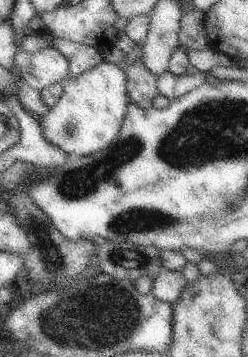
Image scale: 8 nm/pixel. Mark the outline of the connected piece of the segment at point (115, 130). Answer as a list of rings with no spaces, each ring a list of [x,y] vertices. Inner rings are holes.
[[[104,59],[82,75],[64,82],[59,102],[45,116],[36,117],[43,136],[70,154],[91,156],[105,150],[119,135],[128,104],[125,69]]]

